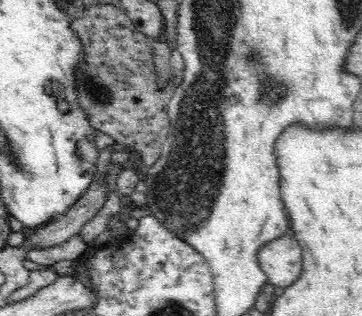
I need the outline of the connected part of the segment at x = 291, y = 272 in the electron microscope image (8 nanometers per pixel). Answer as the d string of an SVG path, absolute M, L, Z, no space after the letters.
M290 235L267 242L258 252L258 263L267 282L274 287L290 286L302 271L302 248Z

